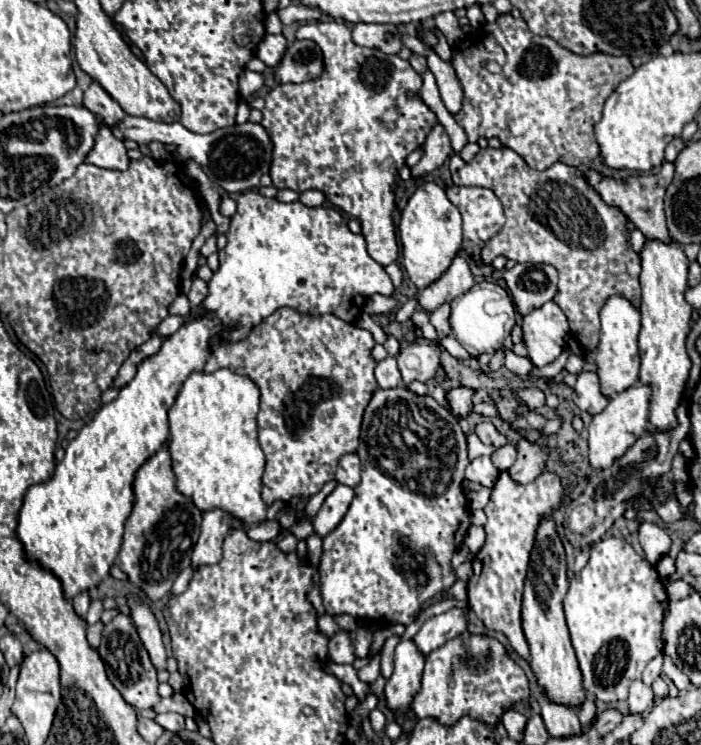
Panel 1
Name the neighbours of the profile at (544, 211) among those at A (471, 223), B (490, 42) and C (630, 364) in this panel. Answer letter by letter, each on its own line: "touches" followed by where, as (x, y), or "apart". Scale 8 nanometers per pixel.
A: touches (502, 209)
B: touches (536, 168)
C: touches (603, 307)

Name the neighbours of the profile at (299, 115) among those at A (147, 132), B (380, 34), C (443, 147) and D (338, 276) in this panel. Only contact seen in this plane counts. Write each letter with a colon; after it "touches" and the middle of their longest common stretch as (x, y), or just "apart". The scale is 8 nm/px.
A: touches (271, 144)
B: touches (368, 47)
C: touches (427, 133)
D: touches (368, 254)

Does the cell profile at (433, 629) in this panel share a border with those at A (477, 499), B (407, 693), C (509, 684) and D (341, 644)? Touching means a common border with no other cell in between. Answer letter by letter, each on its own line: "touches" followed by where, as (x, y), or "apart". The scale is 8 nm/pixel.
A: apart
B: touches (417, 648)
C: touches (445, 641)
D: apart

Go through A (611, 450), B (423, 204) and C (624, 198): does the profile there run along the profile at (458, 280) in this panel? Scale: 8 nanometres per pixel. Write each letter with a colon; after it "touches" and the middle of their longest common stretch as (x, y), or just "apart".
A: apart
B: touches (443, 273)
C: apart

